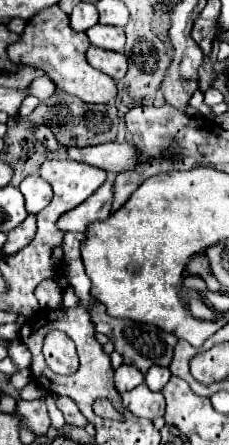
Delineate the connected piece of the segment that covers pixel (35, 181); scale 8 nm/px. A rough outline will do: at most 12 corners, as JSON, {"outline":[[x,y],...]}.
{"outline":[[31,175],[21,181],[29,213],[51,201],[51,185]]}

